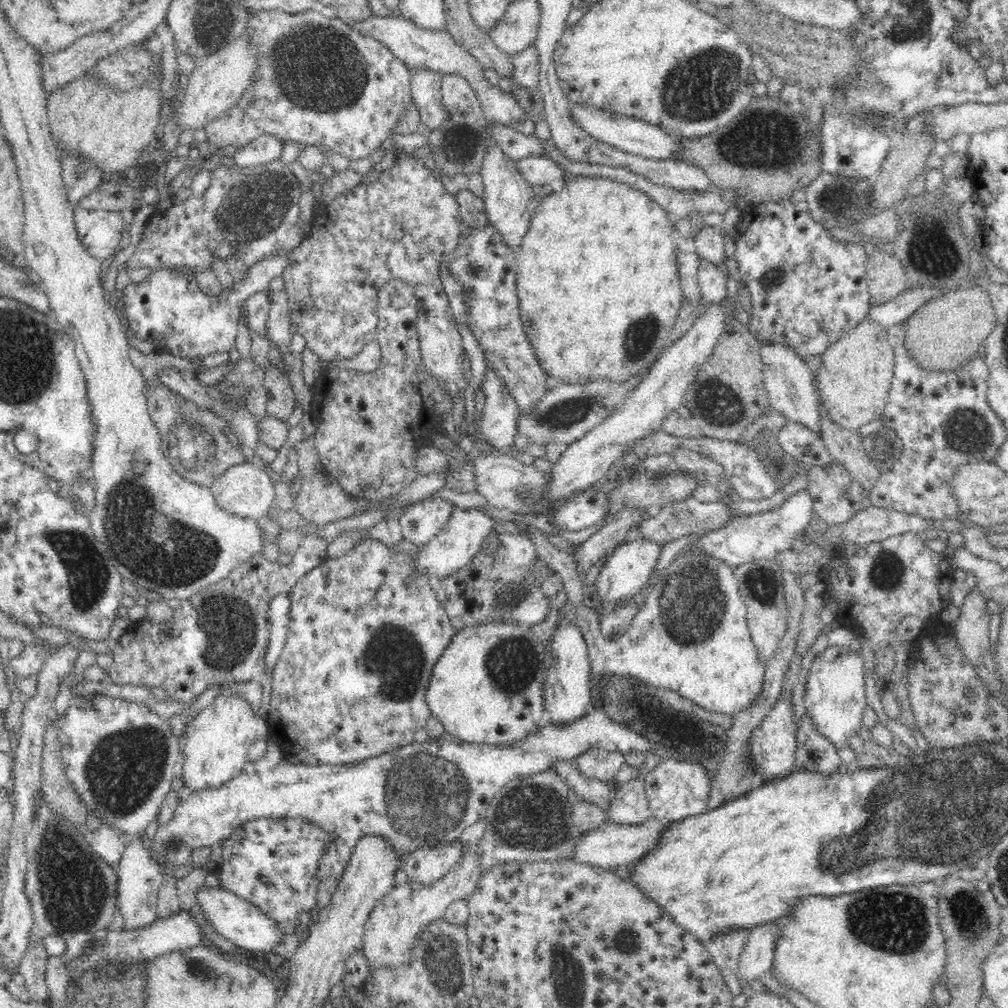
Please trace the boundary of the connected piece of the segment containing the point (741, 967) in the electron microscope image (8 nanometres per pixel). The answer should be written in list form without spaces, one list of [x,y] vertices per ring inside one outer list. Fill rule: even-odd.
[[[776,921],[750,929],[738,961],[737,980],[742,987],[759,980],[764,973],[771,970],[780,929],[781,926]]]

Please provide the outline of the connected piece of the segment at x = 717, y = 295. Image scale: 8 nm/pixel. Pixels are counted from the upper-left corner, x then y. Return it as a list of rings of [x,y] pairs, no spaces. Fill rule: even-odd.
[[[700,258],[697,277],[702,298],[706,303],[718,304],[727,298],[727,272],[721,271],[718,265]]]

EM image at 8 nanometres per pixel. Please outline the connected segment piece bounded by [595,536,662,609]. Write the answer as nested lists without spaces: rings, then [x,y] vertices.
[[[637,536],[634,542],[622,542],[618,543],[612,552],[611,556],[608,556],[606,564],[602,566],[600,574],[596,577],[595,585],[600,596],[600,604],[603,604],[603,608],[613,608],[618,602],[623,602],[626,598],[631,598],[634,594],[638,594],[644,584],[648,582],[650,574],[654,572],[654,566],[658,564],[658,560],[661,555],[662,546],[656,542],[645,540]]]

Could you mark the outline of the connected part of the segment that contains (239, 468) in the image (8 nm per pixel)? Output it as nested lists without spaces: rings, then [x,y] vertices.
[[[249,462],[231,466],[222,474],[215,476],[209,490],[222,510],[242,518],[258,521],[268,516],[268,512],[274,505],[275,488],[272,478],[266,471]]]

